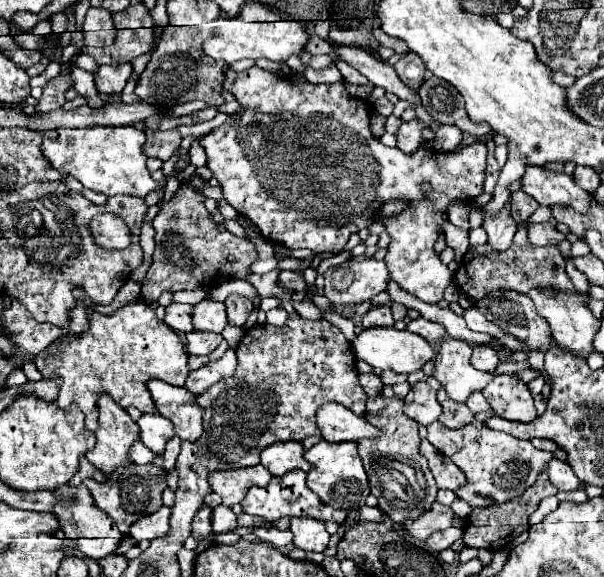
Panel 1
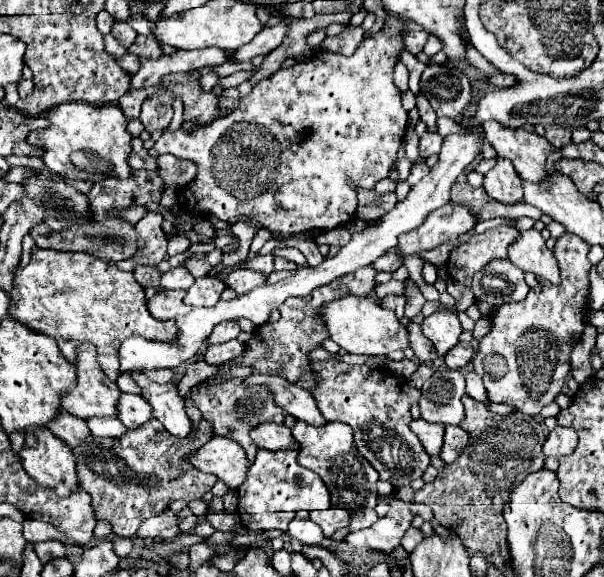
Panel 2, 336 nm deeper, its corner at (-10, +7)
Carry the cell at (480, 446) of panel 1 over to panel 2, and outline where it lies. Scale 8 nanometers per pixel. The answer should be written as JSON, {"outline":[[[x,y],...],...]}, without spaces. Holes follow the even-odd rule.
{"outline":[[[446,426],[446,434],[444,434],[444,446],[442,446],[442,454],[440,458],[446,464],[452,464],[458,460],[460,452],[470,444],[470,436],[468,432],[464,432],[460,426]]]}

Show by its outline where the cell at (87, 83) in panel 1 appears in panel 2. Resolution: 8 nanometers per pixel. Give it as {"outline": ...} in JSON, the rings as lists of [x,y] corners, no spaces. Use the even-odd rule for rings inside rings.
{"outline":[[[70,102],[60,104],[46,112],[50,126],[44,130],[34,130],[28,134],[28,142],[44,148],[44,164],[66,178],[100,182],[106,178],[128,178],[132,168],[128,164],[130,156],[130,132],[126,130],[126,116],[114,104],[82,104]]]}

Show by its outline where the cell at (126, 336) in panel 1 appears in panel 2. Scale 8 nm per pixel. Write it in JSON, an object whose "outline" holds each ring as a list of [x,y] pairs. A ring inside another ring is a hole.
{"outline":[[[34,248],[32,260],[26,268],[14,270],[14,288],[10,292],[10,314],[22,322],[26,328],[50,336],[58,342],[62,356],[68,362],[76,360],[76,348],[82,342],[92,342],[98,350],[98,362],[108,374],[110,380],[116,382],[120,376],[120,362],[118,362],[118,348],[128,336],[142,336],[146,340],[172,340],[176,336],[176,322],[160,322],[156,320],[148,308],[144,298],[144,288],[134,280],[132,272],[122,272],[116,266],[94,258],[86,252],[58,252],[58,250],[42,250]]]}

